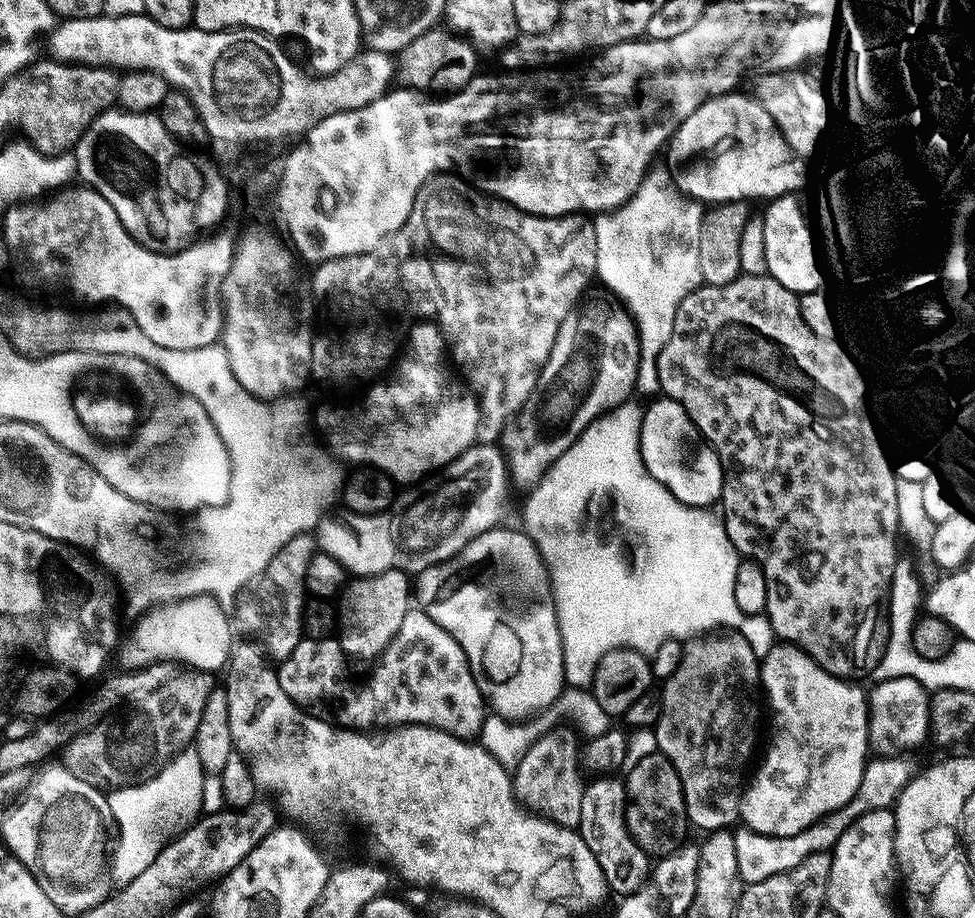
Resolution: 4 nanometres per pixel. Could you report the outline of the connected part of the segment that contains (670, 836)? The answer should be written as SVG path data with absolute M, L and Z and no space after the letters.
M653 754L642 758L642 762L638 762L638 766L627 769L624 817L630 834L649 857L671 856L672 853L679 851L685 841L689 839L690 825L684 805L682 782L678 778L674 766L666 757Z

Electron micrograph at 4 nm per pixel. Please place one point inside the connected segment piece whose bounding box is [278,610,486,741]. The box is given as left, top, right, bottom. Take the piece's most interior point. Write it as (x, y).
(422, 677)

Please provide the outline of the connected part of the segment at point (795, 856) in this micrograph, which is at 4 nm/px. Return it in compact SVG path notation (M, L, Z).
M881 756L869 759L864 765L862 782L858 786L854 798L850 798L850 802L846 802L846 806L826 814L822 820L811 824L806 830L798 830L798 834L767 836L754 831L750 826L737 827L734 832L734 851L738 858L738 874L741 881L745 885L757 884L774 874L794 870L794 866L798 866L798 862L802 862L802 858L810 858L810 854L815 852L831 850L838 842L838 838L842 838L842 834L846 834L849 826L858 818L862 818L862 814L873 812L879 808L891 809L900 796L901 790L908 785L908 781L914 775L913 768L911 769L904 760L907 759L900 756Z

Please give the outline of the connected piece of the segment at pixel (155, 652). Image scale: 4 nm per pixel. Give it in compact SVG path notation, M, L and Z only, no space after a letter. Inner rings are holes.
M196 595L184 599L153 606L139 617L128 637L123 637L118 648L120 664L124 670L139 670L149 664L161 662L183 662L204 672L215 673L229 663L234 647L232 640L233 625L225 609L209 595ZM124 644L124 645L123 645ZM224 664L224 665L223 665Z

